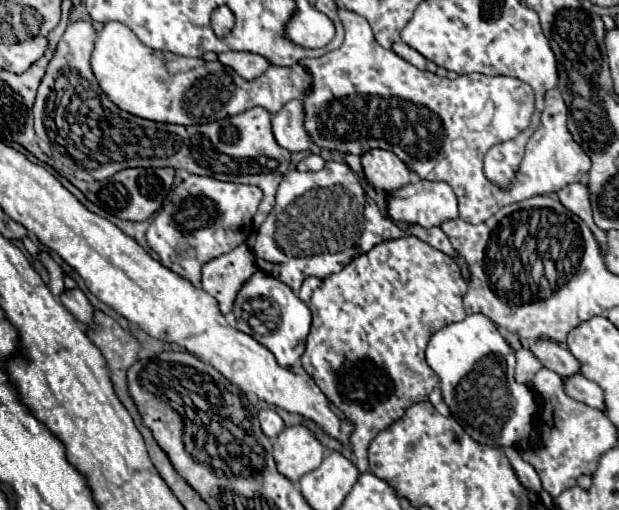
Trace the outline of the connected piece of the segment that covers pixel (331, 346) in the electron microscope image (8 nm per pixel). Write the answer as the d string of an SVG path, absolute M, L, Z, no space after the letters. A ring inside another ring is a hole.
M403 236L373 246L369 252L353 258L341 272L323 278L321 286L313 292L309 306L313 312L313 324L301 364L321 392L351 422L353 432L349 442L359 472L369 470L369 442L381 430L397 422L411 404L427 400L429 392L435 388L435 384L439 384L439 376L425 360L425 348L435 330L441 330L443 326L459 322L467 316L463 310L465 292L467 282L461 276L461 268L455 264L455 260L415 236ZM363 358L367 358L367 372L343 372L349 364Z

